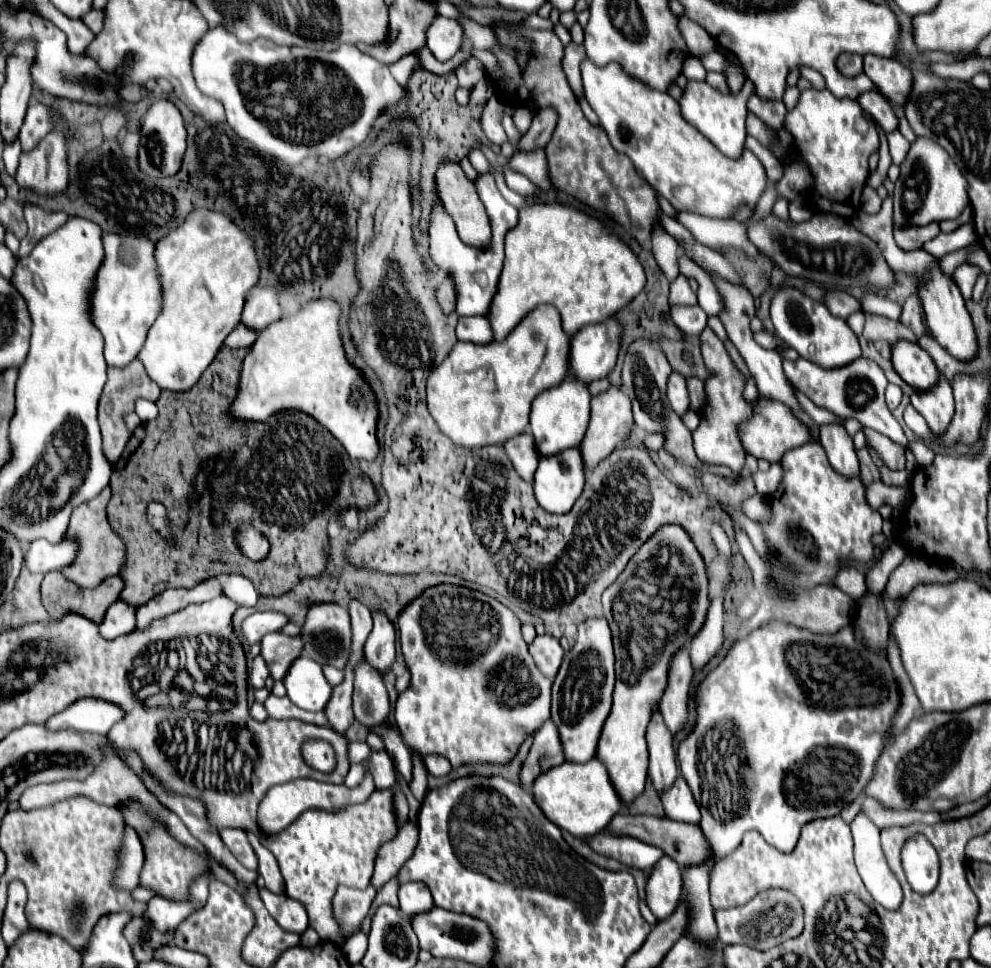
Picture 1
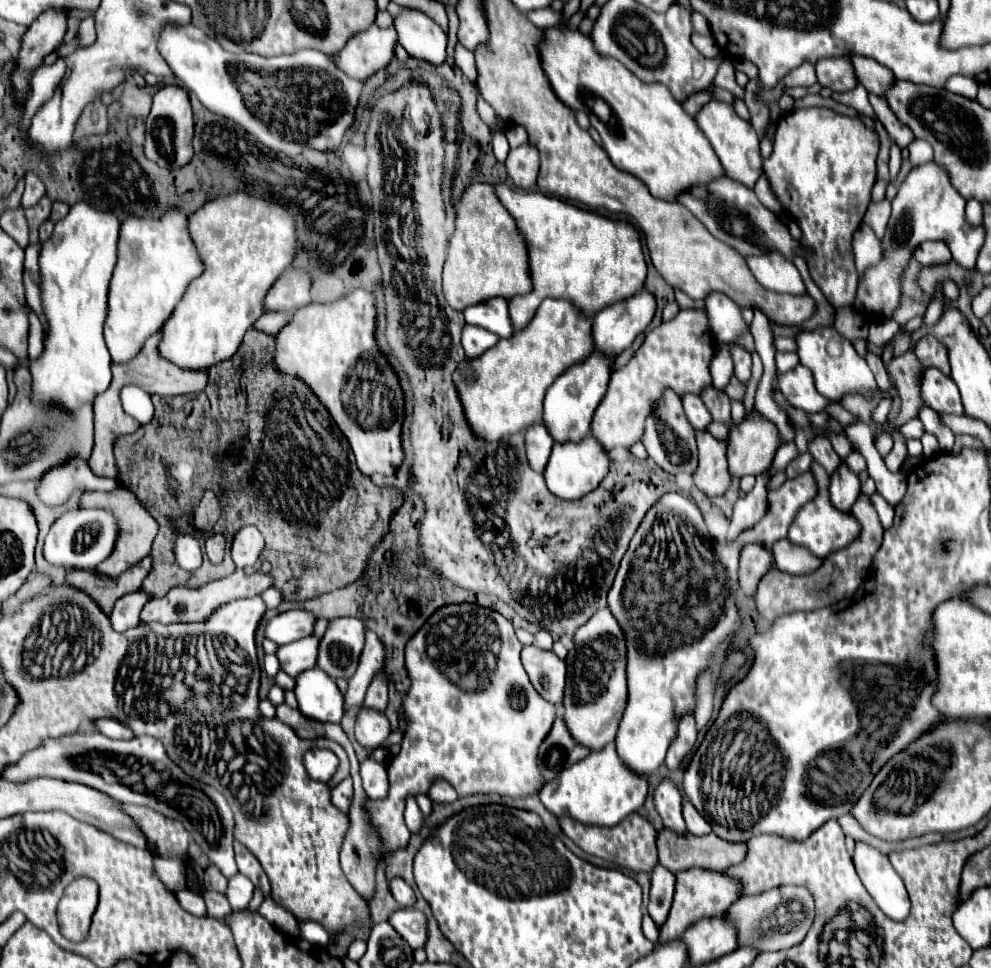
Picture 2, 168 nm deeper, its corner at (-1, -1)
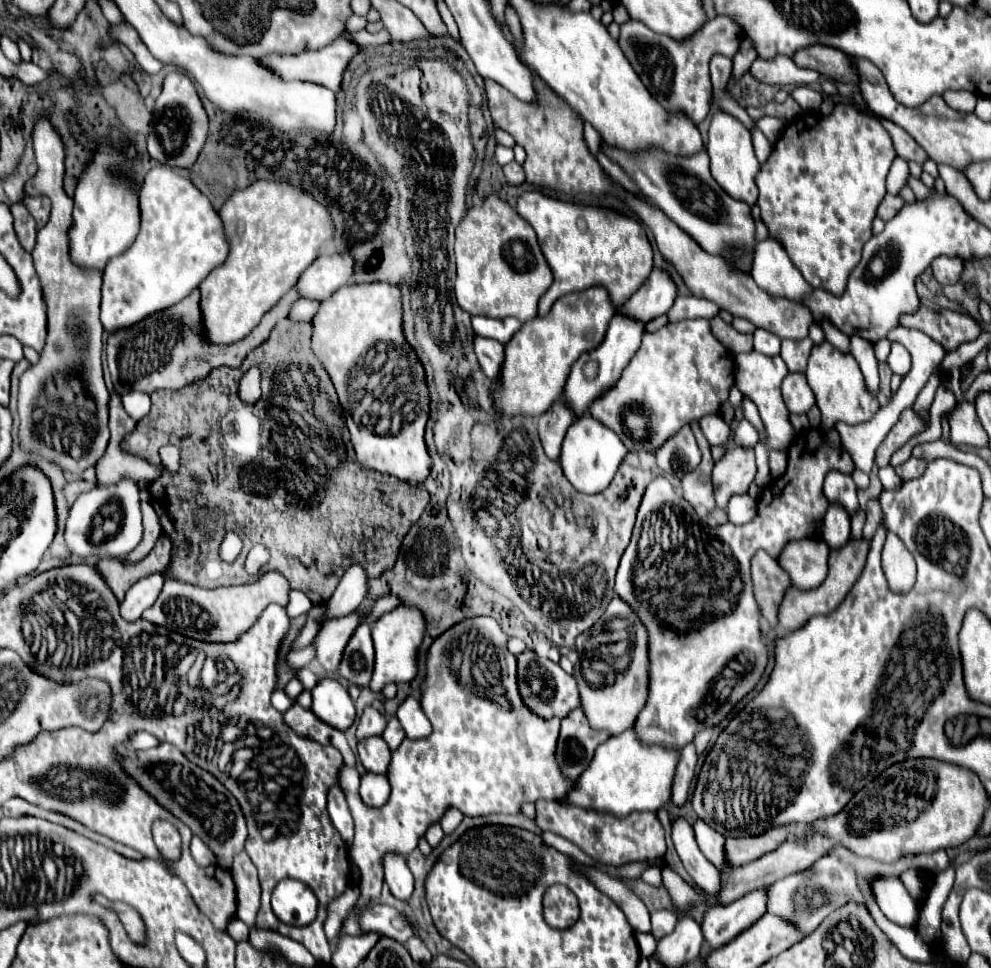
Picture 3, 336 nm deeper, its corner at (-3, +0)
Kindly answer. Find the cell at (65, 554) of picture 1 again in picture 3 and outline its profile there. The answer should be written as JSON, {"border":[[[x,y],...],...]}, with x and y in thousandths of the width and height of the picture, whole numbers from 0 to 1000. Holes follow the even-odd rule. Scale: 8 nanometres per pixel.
{"border":[[[122,494],[118,500],[98,500],[90,508],[84,508],[78,519],[72,523],[70,535],[68,535],[68,545],[66,545],[66,558],[70,564],[72,572],[78,572],[82,576],[88,574],[116,574],[116,576],[126,576],[140,560],[144,554],[144,541],[142,541],[142,517],[140,517],[140,502],[136,496]],[[114,517],[120,519],[122,523],[122,537],[120,537],[120,548],[112,554],[106,554],[102,548],[104,537],[112,531],[112,521]]]}

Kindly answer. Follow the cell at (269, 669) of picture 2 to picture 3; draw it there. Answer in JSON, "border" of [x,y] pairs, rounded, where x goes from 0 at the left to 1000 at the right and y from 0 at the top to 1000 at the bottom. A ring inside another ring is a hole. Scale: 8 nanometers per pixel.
{"border":[[[312,665],[306,670],[292,674],[288,679],[288,683],[292,686],[292,688],[298,691],[311,689],[316,686],[316,694],[320,696],[322,700],[326,700],[330,695],[319,681],[316,665]]]}

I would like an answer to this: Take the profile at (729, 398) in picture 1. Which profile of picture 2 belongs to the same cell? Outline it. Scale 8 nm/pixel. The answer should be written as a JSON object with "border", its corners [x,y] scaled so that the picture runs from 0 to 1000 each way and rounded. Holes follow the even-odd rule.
{"border":[[[703,445],[703,462],[705,462],[705,485],[699,491],[701,501],[713,513],[730,511],[740,495],[736,491],[736,478],[732,474],[734,458],[715,451],[715,447],[711,445]]]}

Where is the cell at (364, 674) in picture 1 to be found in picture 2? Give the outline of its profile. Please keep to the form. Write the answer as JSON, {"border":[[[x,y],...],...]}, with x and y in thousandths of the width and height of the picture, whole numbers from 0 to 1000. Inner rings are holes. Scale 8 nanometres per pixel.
{"border":[[[364,730],[358,747],[358,761],[370,774],[380,774],[388,770],[391,759],[395,757],[393,743],[384,735],[376,735],[374,730]]]}

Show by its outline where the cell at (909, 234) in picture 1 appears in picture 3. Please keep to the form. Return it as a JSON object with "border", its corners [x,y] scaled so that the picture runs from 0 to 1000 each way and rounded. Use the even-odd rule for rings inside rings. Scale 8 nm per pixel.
{"border":[[[948,264],[939,273],[941,283],[950,295],[954,293],[966,293],[972,283],[972,269],[960,267],[960,264]]]}

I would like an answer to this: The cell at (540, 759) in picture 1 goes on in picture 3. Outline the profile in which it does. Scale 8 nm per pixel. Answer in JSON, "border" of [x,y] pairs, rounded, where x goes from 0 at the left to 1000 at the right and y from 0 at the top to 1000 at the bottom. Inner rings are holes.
{"border":[[[580,731],[570,744],[566,744],[566,758],[562,769],[562,785],[572,804],[582,806],[584,800],[596,789],[600,773],[617,758],[594,750],[586,731]]]}

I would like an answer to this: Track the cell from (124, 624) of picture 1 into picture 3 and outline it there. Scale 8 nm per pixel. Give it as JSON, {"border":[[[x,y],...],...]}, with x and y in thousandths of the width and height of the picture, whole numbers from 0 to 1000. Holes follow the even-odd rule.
{"border":[[[152,593],[140,601],[136,601],[130,610],[126,620],[122,622],[122,636],[130,643],[136,643],[142,638],[142,634],[154,626],[164,605],[162,593]]]}

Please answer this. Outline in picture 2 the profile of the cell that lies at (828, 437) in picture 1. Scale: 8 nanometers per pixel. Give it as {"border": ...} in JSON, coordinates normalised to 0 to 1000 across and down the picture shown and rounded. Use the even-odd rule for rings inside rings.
{"border":[[[849,476],[849,487],[845,487],[845,491],[841,491],[839,503],[837,503],[839,520],[849,528],[857,528],[867,509],[869,509],[867,493],[857,485],[857,480],[853,476]]]}

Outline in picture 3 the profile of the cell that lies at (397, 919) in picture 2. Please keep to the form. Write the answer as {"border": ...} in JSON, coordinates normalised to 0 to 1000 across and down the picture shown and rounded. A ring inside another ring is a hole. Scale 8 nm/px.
{"border":[[[374,932],[364,944],[362,952],[366,955],[366,963],[382,963],[391,969],[399,969],[403,973],[411,973],[417,967],[415,957],[411,955],[407,944],[401,944],[399,938],[388,934]]]}

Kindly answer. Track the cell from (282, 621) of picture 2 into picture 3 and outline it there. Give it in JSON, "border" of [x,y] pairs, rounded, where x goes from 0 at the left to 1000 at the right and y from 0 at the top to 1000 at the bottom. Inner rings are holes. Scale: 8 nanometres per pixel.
{"border":[[[354,583],[354,587],[346,593],[340,610],[330,622],[330,638],[340,638],[352,632],[358,632],[366,618],[370,616],[372,595],[364,583]]]}

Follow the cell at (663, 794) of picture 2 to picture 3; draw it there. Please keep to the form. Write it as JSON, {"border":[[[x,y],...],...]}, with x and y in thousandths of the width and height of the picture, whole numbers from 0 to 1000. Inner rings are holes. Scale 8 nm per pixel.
{"border":[[[683,845],[679,851],[679,870],[681,870],[683,882],[693,899],[693,903],[699,907],[699,911],[713,926],[726,928],[728,903],[721,899],[721,895],[717,895],[717,890],[713,890],[713,886],[709,884],[709,880],[705,878],[703,870],[701,870],[699,855],[689,845]]]}

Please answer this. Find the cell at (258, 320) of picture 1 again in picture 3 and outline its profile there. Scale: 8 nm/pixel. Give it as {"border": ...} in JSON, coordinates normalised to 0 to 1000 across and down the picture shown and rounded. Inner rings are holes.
{"border":[[[344,260],[338,264],[322,264],[302,287],[300,298],[306,308],[330,310],[338,300],[350,293],[358,277],[354,262]]]}

